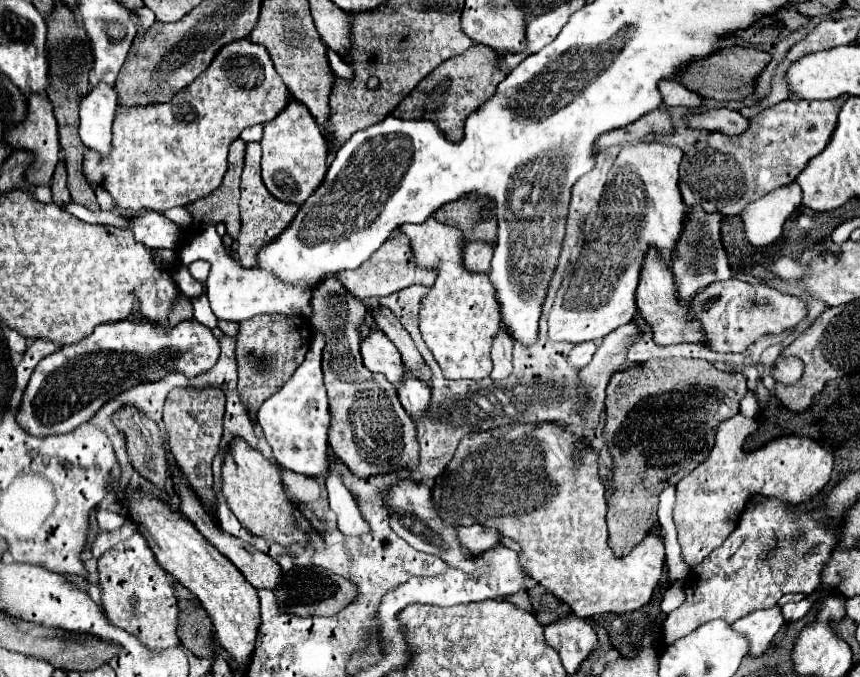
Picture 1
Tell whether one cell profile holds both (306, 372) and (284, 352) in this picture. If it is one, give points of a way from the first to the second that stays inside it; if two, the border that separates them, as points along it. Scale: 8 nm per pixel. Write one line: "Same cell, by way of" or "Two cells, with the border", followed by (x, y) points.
Two cells, with the border (255, 423), (259, 407), (271, 395), (274, 395), (283, 387), (293, 376), (297, 367), (305, 360), (305, 355), (312, 343), (314, 332)

